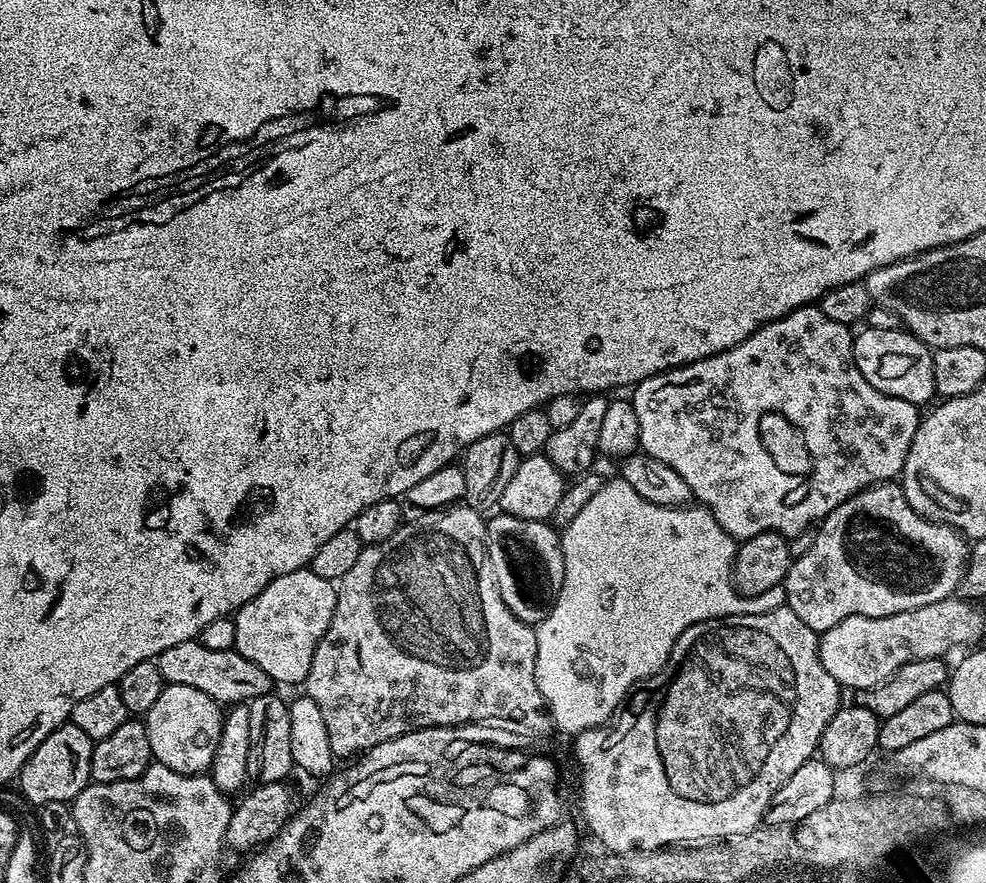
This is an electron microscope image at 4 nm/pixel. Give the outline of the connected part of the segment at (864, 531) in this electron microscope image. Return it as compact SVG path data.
M896 482L871 484L868 488L863 488L858 494L854 494L846 502L839 504L831 514L824 517L815 532L816 537L813 538L812 545L801 556L799 553L788 568L788 576L782 585L782 596L786 601L787 608L794 610L794 614L798 614L798 618L802 618L802 622L806 622L806 626L810 626L810 630L814 630L817 634L830 630L830 626L838 626L838 622L851 616L882 618L890 614L902 614L906 610L918 610L922 606L930 606L930 602L947 600L959 589L964 567L968 564L969 541L961 536L956 529L951 528L949 524L927 520L925 516L918 514L918 510L914 510L914 506L910 506L910 502L906 502L904 489Z

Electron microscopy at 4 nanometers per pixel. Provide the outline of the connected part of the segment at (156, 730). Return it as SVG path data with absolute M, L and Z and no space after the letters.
M165 684L162 694L158 694L158 702L143 717L146 734L150 734L153 761L170 766L170 770L183 776L207 773L214 762L214 750L218 750L223 721L221 705L202 694L202 690Z

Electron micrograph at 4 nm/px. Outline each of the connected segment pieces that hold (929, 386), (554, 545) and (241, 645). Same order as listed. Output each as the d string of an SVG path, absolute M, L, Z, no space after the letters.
M864 326L860 330L852 337L854 363L858 370L862 370L862 378L866 378L874 390L882 390L882 394L902 398L917 406L924 406L928 399L936 396L933 349L903 327L880 330Z
M496 514L493 520L487 521L484 545L488 548L490 566L494 566L494 578L498 582L502 602L506 602L506 606L510 606L512 613L522 622L538 626L556 605L564 577L564 555L560 538L561 533L551 523L543 520L527 520Z
M311 567L299 568L290 574L282 574L282 578L274 578L250 602L246 602L234 613L236 621L235 651L242 658L250 658L254 666L266 670L270 678L277 684L303 685L310 674L310 662L314 662L314 650L318 650L318 642L326 634L330 626L330 618L334 618L337 585L326 578L318 578Z

